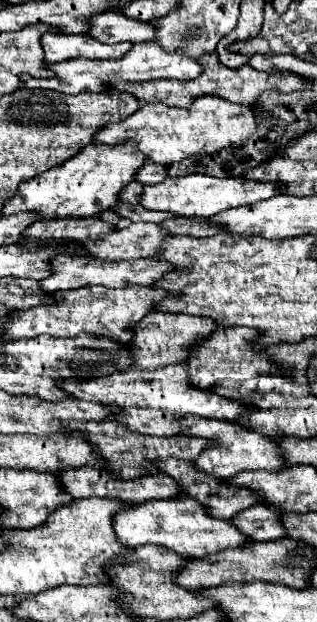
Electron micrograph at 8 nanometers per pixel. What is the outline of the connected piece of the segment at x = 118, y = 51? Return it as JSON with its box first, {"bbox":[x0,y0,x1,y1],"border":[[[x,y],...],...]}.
{"bbox":[42,35,132,63],"border":[[[44,35],[42,47],[48,63],[60,63],[76,57],[122,59],[132,49],[132,43],[104,45],[90,35]]]}

